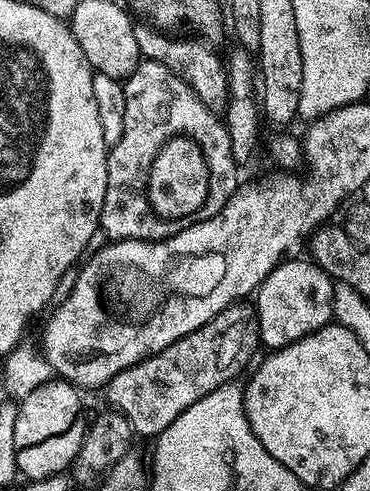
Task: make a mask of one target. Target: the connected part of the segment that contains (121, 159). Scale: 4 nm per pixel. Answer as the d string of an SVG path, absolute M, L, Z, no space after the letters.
M143 59L135 66L130 75L125 77L122 85L124 90L124 130L120 134L120 146L116 152L106 153L106 169L108 170L108 186L104 190L104 206L100 229L106 235L107 241L116 240L156 240L160 234L160 226L156 220L144 222L144 200L140 192L128 190L138 188L146 170L146 180L153 179L154 169L157 168L156 156L162 147L178 142L184 138L197 148L197 158L200 166L208 172L212 168L212 160L219 156L222 159L222 188L223 193L235 192L240 186L238 180L239 165L230 149L230 139L226 133L225 123L218 120L215 113L204 102L200 102L198 95L176 74L169 72L160 62Z

